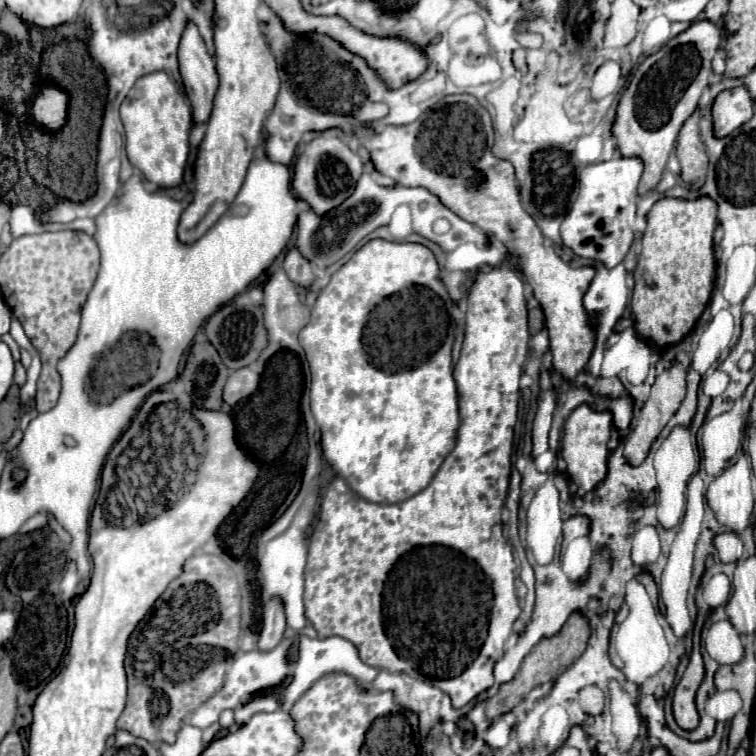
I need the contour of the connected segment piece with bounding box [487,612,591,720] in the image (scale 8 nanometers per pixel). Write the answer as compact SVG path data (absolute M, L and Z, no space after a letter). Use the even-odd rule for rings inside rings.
M579 612L571 614L569 620L565 622L565 626L561 628L561 632L559 632L557 636L553 636L553 638L543 638L543 640L525 656L525 660L523 660L519 672L515 674L515 678L509 680L509 682L505 682L505 684L501 684L499 692L497 692L493 698L487 700L487 718L493 720L493 718L497 718L497 716L501 716L501 714L505 714L505 712L509 712L509 710L513 710L517 704L523 702L523 696L525 696L527 692L531 692L535 686L541 686L541 684L549 682L551 678L557 678L565 668L569 668L569 666L585 652L589 634L591 634L591 632L589 632L587 620L585 620Z

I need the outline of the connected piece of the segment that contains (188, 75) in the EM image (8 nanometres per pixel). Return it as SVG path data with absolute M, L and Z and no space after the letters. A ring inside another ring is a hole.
M193 22L187 24L179 44L179 66L187 98L191 102L193 122L195 126L205 124L213 112L213 98L219 80L215 72L215 62L209 56Z

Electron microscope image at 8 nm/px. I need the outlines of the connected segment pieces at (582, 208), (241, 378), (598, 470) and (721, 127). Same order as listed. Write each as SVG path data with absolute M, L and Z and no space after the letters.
M615 156L613 160L603 162L603 164L585 166L579 172L579 196L577 196L571 212L565 216L565 220L561 224L563 244L567 248L571 248L581 258L601 262L601 264L605 264L605 268L615 268L623 260L627 250L629 250L629 244L621 236L623 228L627 228L629 222L647 222L647 214L651 210L649 208L645 212L645 216L639 214L639 202L647 196L647 194L644 196L637 195L637 186L639 186L641 172L643 172L643 164L641 164L639 158L621 158L621 156Z
M239 368L239 370L235 370L235 372L229 376L229 380L227 380L227 384L225 384L225 390L223 390L223 400L225 400L225 404L235 406L241 398L253 394L253 392L257 390L257 384L259 384L259 376L257 376L253 370L249 370L249 368Z
M587 404L577 406L567 422L565 422L565 434L563 434L563 448L561 456L567 464L567 474L571 476L573 484L577 486L575 496L585 496L589 490L593 490L607 474L607 442L609 442L612 428L612 415L609 412L593 412Z
M745 86L723 90L713 104L713 132L723 138L753 116L753 100Z

